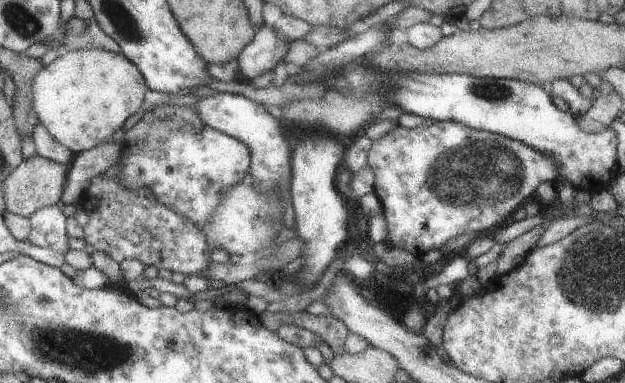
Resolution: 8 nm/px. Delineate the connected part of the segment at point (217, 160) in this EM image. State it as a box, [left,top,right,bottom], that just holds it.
[115,104,249,229]

